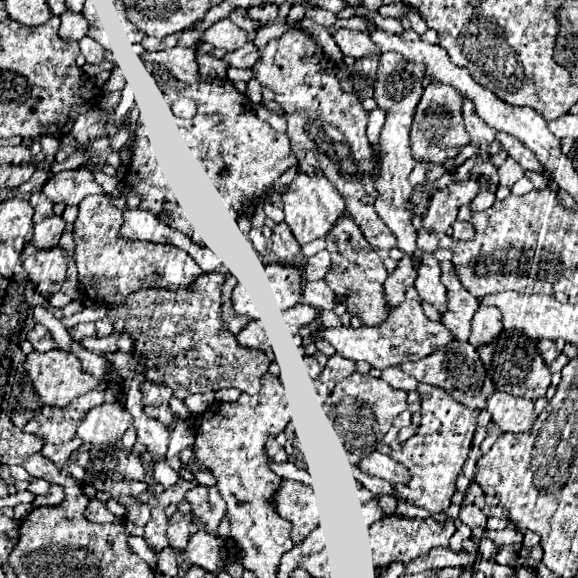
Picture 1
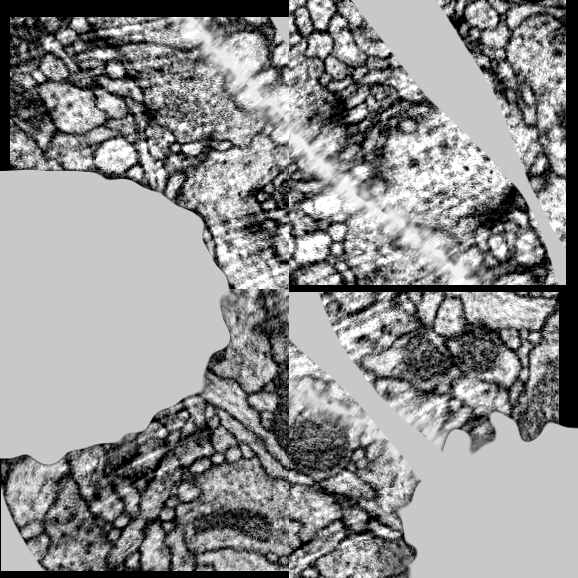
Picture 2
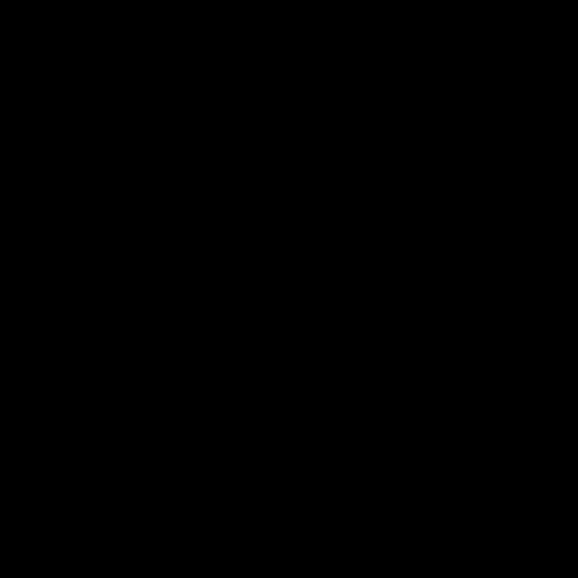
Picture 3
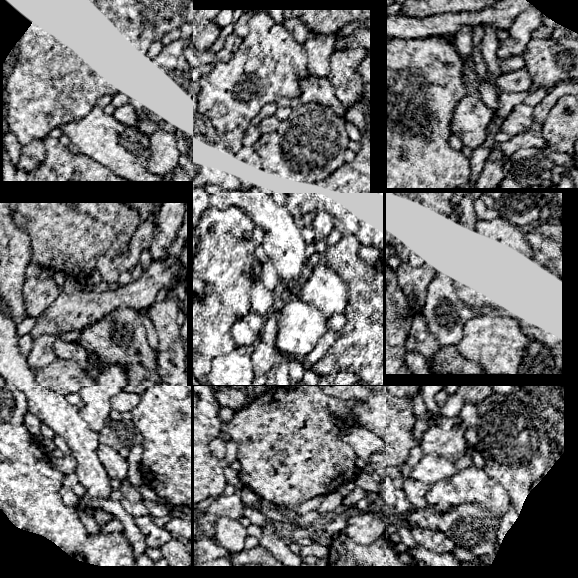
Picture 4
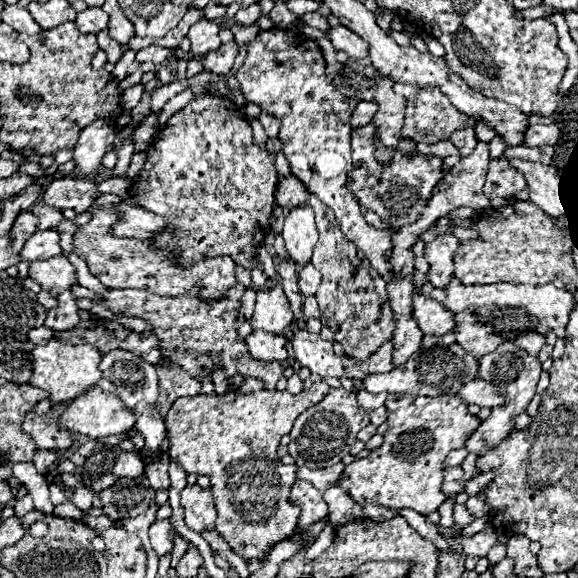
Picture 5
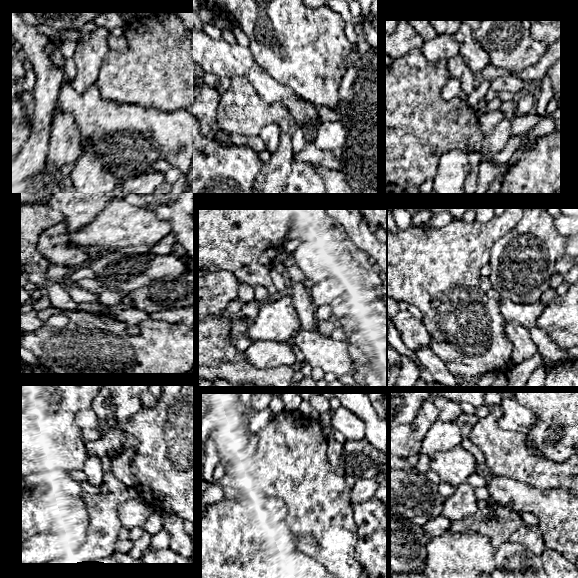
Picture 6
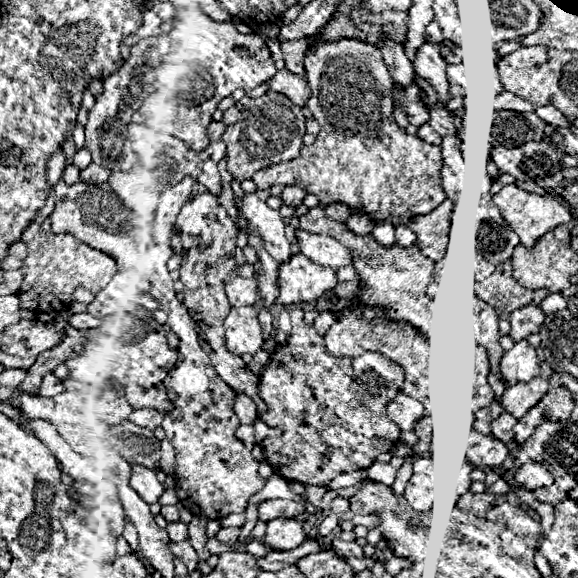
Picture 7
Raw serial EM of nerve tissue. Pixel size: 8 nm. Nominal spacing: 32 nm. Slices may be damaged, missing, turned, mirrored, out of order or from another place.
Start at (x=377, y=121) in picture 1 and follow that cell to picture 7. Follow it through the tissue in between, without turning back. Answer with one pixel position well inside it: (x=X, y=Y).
(x=149, y=418)

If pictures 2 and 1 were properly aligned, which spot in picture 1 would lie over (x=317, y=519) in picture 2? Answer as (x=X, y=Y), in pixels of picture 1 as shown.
(x=309, y=518)

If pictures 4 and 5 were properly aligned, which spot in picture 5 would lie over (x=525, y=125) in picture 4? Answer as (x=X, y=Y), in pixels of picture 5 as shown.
(x=153, y=535)

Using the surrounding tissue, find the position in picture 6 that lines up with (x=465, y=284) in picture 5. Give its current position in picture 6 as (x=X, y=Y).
(x=101, y=100)

